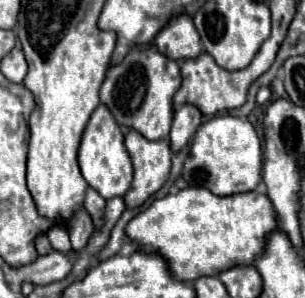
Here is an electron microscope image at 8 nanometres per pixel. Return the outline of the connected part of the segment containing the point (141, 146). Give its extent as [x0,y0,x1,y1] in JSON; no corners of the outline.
[123,130,173,208]

